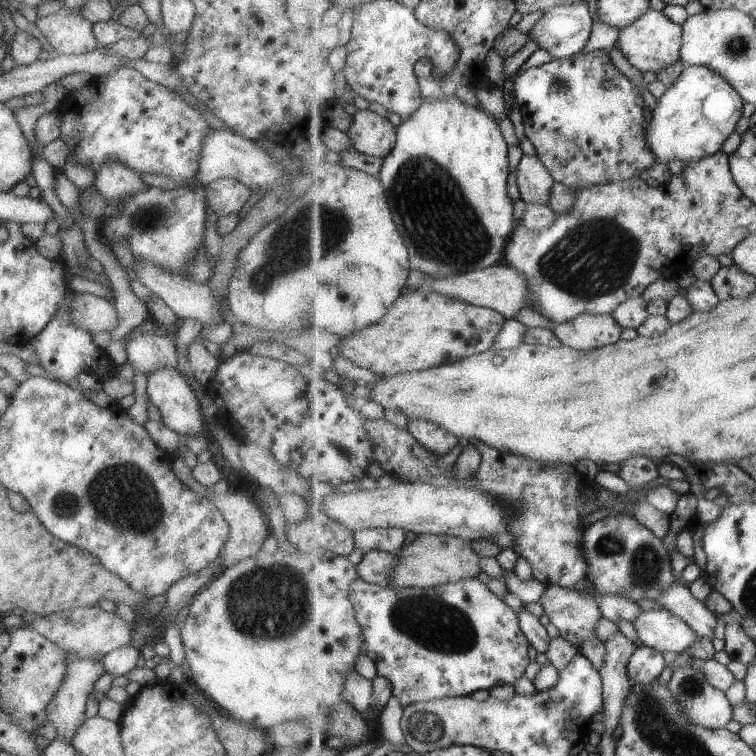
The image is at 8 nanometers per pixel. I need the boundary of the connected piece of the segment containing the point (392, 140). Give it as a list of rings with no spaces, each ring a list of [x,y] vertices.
[[[370,109],[354,110],[354,122],[346,132],[354,147],[367,155],[386,159],[396,148],[398,129],[388,117],[380,116]]]

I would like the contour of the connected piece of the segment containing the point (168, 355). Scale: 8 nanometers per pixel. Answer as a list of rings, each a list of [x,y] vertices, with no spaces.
[[[144,326],[132,331],[133,337],[127,344],[127,360],[131,366],[142,374],[152,374],[161,367],[178,369],[178,350],[175,342],[166,334],[157,336],[153,330],[146,330]]]

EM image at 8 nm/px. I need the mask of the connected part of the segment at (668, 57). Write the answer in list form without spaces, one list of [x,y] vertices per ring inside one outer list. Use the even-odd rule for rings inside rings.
[[[651,8],[644,16],[621,32],[617,44],[627,60],[642,73],[653,70],[659,74],[660,71],[664,71],[681,60],[684,35],[683,25],[673,21],[665,11],[659,12]]]

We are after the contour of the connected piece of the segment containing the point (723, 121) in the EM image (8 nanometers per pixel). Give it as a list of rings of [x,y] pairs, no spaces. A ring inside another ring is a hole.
[[[707,66],[687,67],[681,77],[668,92],[658,99],[658,104],[648,119],[647,131],[650,148],[656,153],[659,162],[670,164],[672,160],[682,160],[685,164],[705,159],[723,150],[726,141],[738,128],[738,122],[744,116],[744,97],[737,88],[719,72]]]

